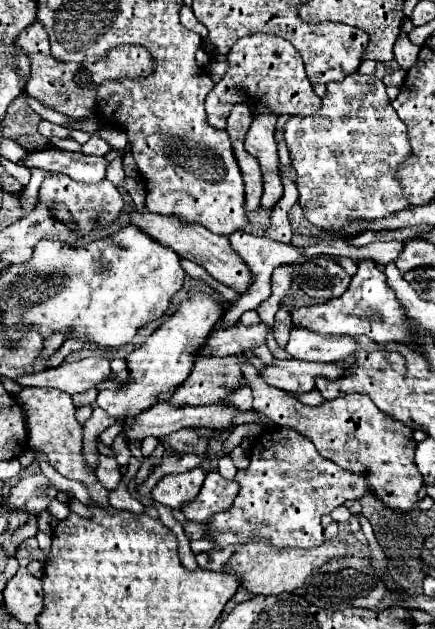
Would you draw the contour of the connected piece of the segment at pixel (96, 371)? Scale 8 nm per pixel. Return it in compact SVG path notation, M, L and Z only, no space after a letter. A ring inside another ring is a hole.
M94 356L94 358L84 358L78 362L64 362L62 366L52 368L52 370L26 374L26 376L20 376L16 382L22 388L26 386L56 388L66 394L76 394L76 392L86 392L94 388L96 384L104 382L110 376L112 376L110 360L102 356Z

